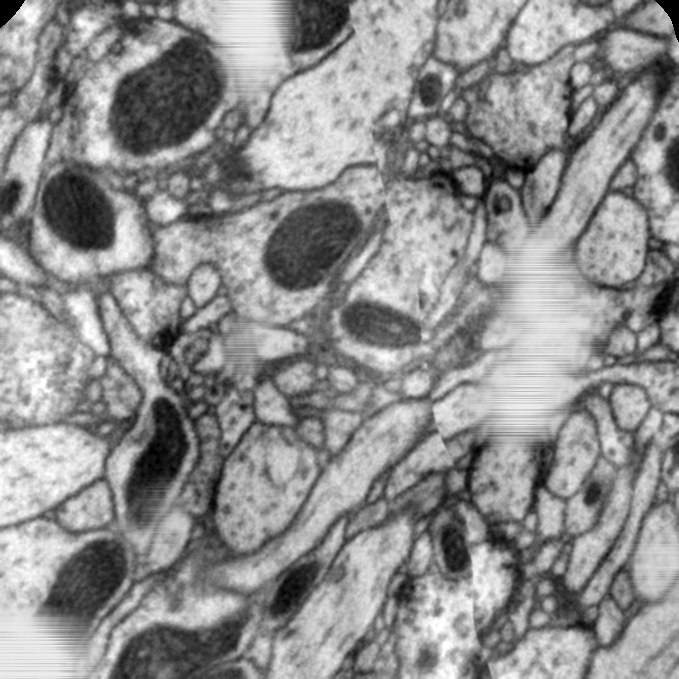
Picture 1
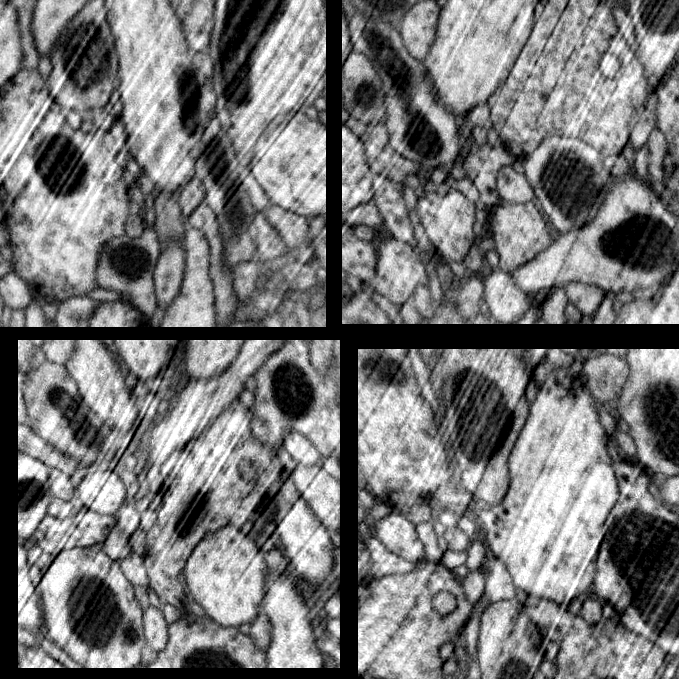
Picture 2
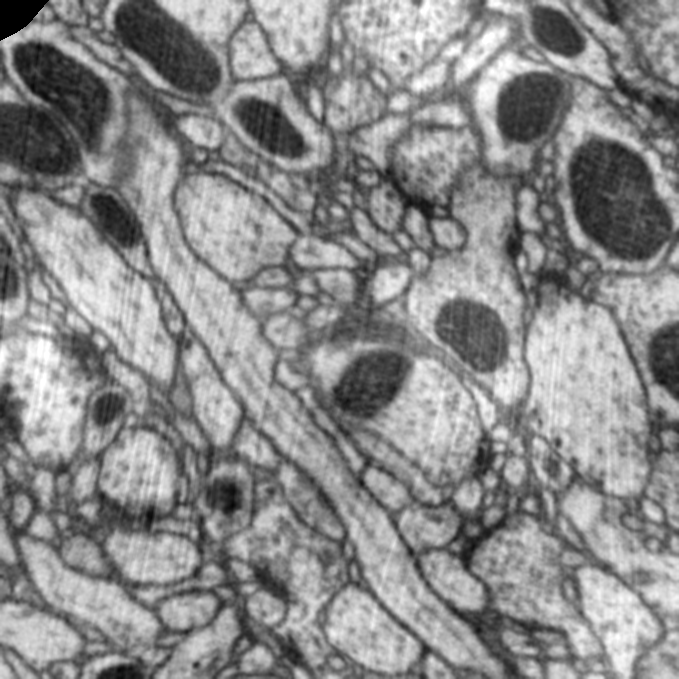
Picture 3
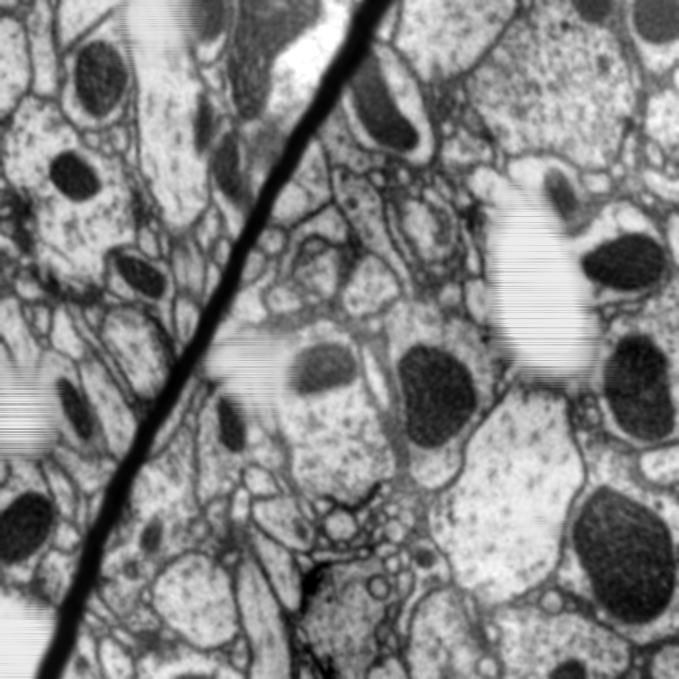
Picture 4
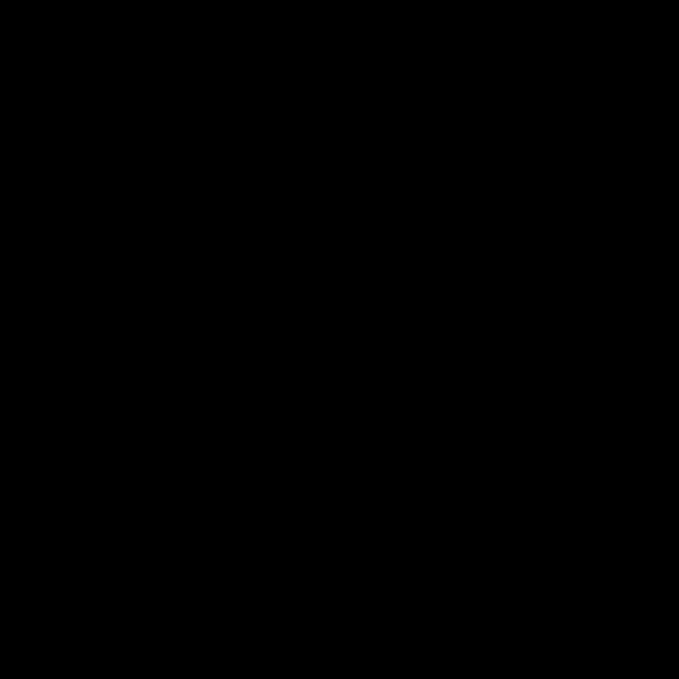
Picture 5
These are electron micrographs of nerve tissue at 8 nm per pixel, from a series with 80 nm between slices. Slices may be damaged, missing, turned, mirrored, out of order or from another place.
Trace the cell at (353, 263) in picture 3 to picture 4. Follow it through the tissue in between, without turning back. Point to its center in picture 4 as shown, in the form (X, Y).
(327, 223)

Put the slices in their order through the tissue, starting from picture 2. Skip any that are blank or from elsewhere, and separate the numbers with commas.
2, 4, 1, 3

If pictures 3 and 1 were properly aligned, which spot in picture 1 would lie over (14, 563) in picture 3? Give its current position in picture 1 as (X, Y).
(599, 577)

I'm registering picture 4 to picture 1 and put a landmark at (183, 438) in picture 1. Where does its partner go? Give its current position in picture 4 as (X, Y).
(376, 135)

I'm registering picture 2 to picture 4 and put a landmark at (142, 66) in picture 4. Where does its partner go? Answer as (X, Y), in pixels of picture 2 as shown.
(126, 49)

